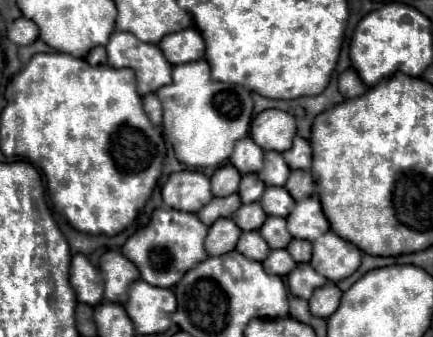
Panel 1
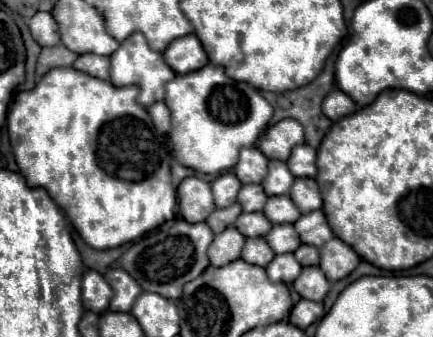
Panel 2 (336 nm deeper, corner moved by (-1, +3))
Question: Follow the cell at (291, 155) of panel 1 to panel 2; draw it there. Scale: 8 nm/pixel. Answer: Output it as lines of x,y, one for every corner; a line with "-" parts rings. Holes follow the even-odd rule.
302,143
286,161
294,177
316,177
316,149

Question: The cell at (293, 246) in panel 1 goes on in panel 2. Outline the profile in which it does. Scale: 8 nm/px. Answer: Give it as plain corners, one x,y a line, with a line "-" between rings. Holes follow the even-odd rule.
300,245
296,249
296,259
302,267
308,267
308,265
318,265
318,249
312,247
312,245

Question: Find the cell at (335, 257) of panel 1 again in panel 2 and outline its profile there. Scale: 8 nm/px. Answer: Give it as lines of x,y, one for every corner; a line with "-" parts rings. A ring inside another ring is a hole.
330,239
324,247
320,247
320,269
328,277
328,281
338,281
350,275
360,263
360,257
352,247
340,243
340,239

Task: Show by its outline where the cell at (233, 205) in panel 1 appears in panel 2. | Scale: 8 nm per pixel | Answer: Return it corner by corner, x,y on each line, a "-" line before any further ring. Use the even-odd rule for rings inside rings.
234,203
232,207
216,209
216,211
206,219
206,223
208,223
208,227
210,227
214,233
220,233
220,231
224,231
226,227
232,227
240,213
242,213
240,203

